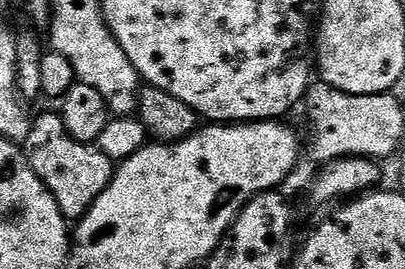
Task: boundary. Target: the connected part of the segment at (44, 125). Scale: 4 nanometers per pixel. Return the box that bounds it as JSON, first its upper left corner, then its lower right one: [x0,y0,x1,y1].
[23,111,115,222]

